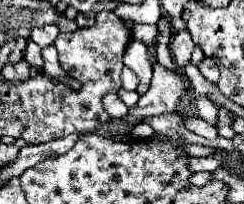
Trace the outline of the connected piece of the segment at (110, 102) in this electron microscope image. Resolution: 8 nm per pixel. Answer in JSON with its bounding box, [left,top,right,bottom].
[104,94,128,118]

